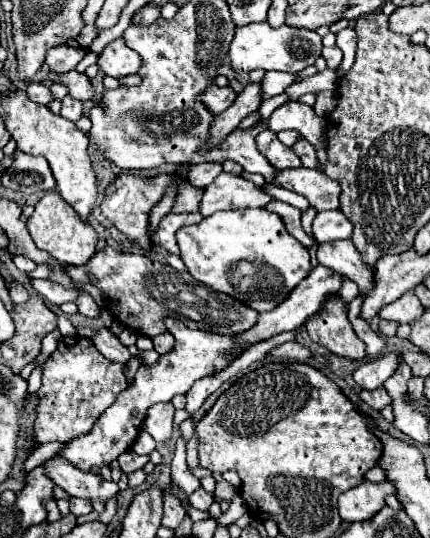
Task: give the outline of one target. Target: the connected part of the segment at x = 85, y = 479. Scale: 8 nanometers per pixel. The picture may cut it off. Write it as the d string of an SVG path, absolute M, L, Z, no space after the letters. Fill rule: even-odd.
M50 459L46 461L46 473L56 481L58 487L66 489L72 497L80 497L86 501L110 501L120 489L118 483L106 481L100 475L84 473L74 465L68 465L64 459Z

